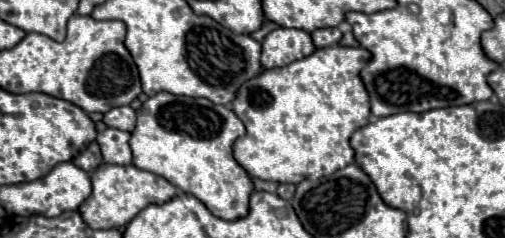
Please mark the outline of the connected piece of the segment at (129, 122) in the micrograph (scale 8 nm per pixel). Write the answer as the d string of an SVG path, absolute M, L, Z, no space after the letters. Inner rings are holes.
M117 106L111 108L109 112L103 114L103 122L109 128L117 128L117 130L127 130L131 132L135 128L135 110L131 106Z

